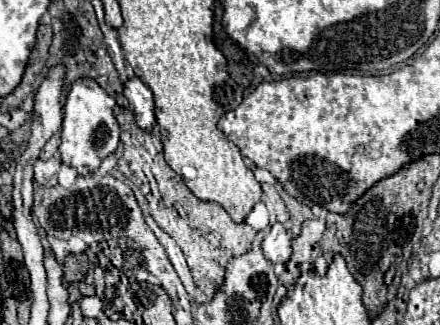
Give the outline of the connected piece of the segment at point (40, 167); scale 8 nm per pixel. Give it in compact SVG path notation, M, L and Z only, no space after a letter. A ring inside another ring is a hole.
M56 153L52 159L48 161L36 161L34 165L34 179L40 183L40 185L46 185L46 187L52 187L58 183L58 171L62 167L62 161L60 161L60 155Z

